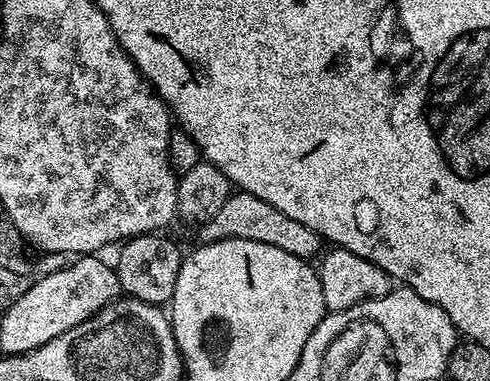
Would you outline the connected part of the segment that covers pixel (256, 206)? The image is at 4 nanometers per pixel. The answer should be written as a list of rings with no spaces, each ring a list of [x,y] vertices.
[[[241,191],[231,192],[230,198],[203,225],[197,226],[198,241],[219,241],[220,239],[252,239],[256,243],[268,243],[268,247],[280,247],[280,251],[288,251],[288,255],[296,255],[302,261],[313,262],[323,252],[322,236],[312,227],[304,227],[304,223],[296,223],[284,211],[276,211],[272,203],[264,203],[264,199],[256,199],[256,195]]]

